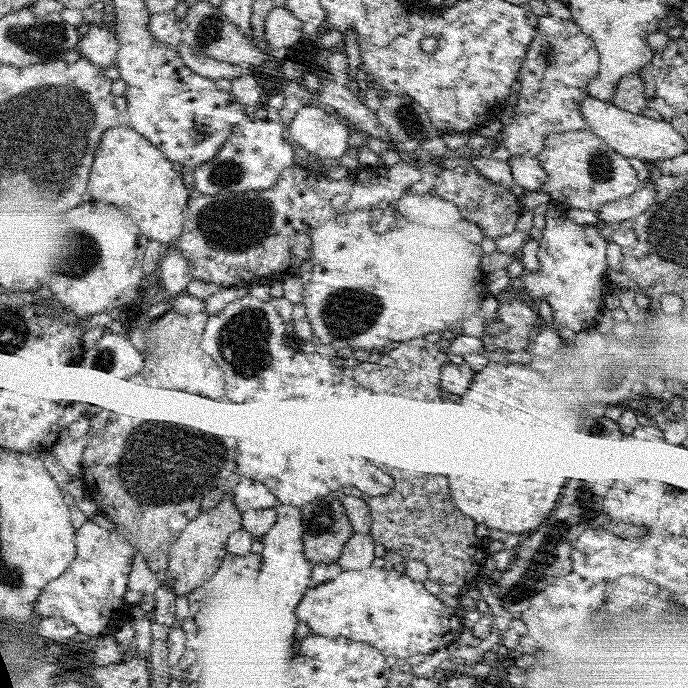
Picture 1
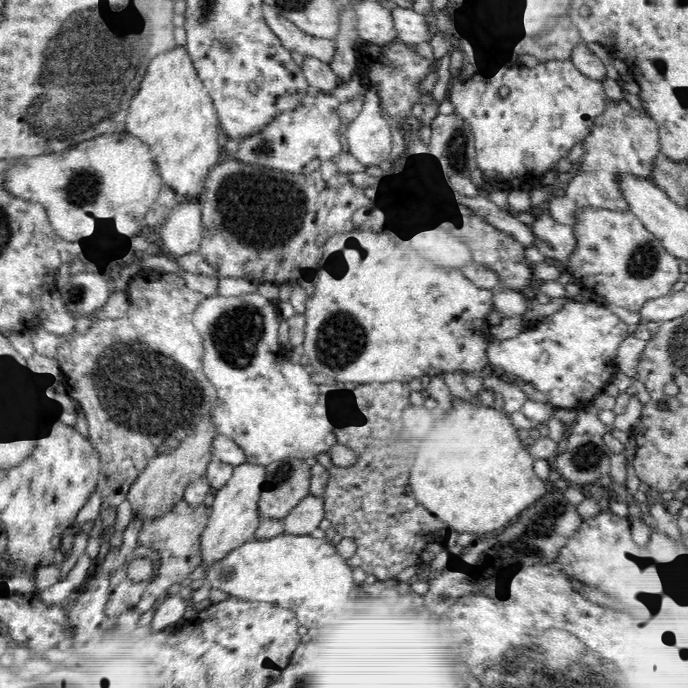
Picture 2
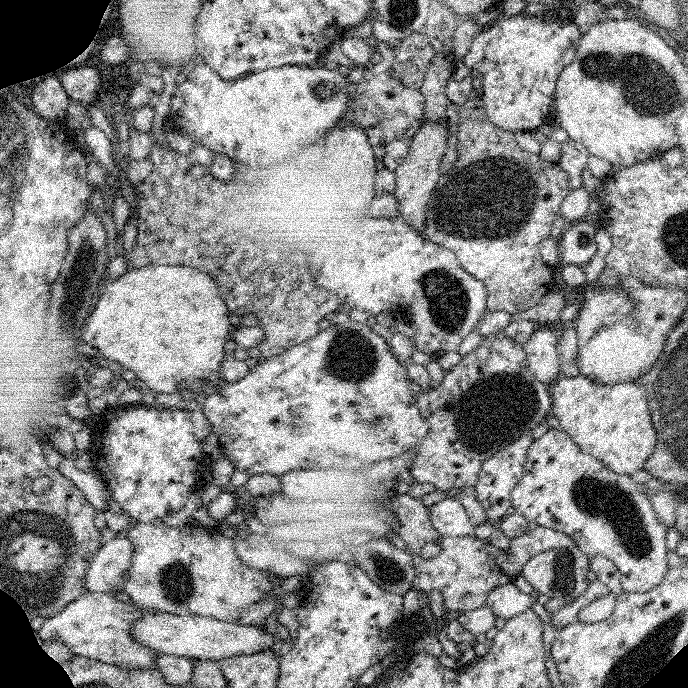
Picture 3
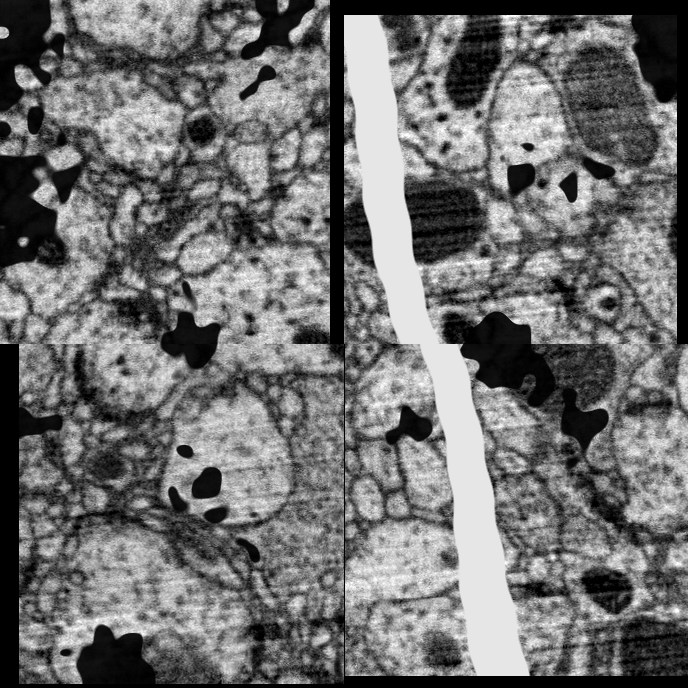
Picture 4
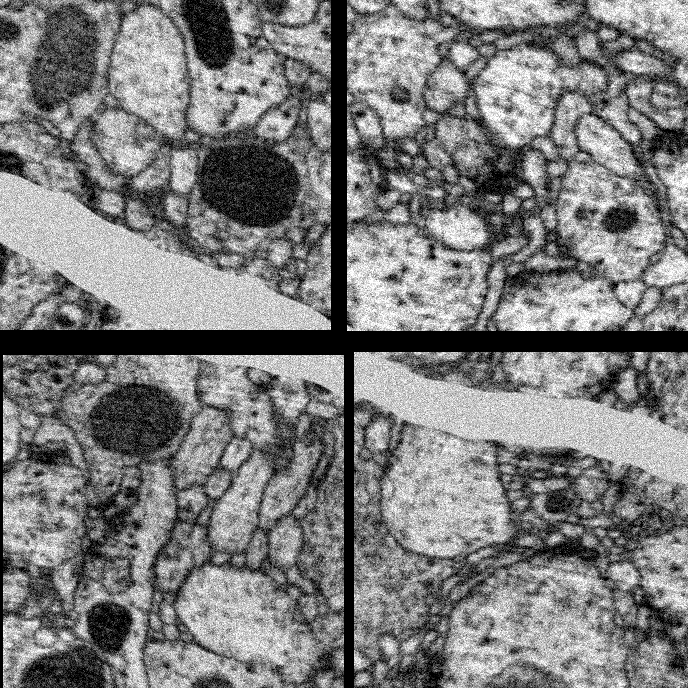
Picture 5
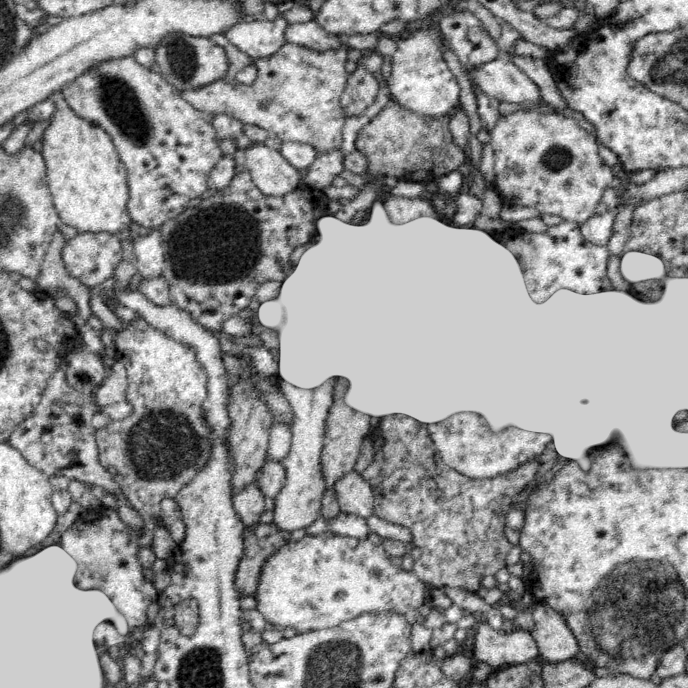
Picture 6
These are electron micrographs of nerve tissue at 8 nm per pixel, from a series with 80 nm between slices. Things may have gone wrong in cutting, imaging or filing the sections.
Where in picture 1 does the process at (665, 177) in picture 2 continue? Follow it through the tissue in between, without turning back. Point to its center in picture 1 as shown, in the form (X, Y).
(627, 96)

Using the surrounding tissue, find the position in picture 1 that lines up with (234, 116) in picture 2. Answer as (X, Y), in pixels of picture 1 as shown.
(186, 159)

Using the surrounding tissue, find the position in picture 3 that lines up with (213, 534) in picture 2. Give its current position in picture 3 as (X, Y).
(355, 123)

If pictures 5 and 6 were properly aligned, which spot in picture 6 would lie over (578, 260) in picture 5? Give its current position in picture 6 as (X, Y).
(537, 214)

